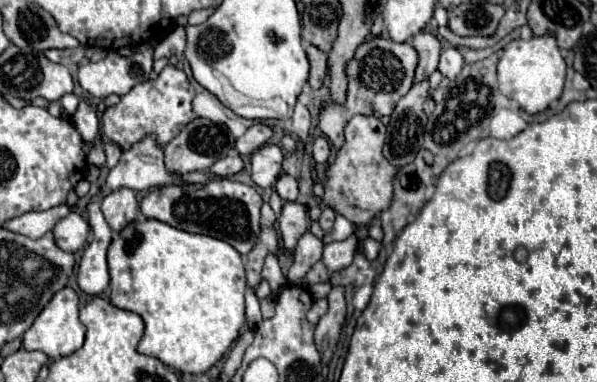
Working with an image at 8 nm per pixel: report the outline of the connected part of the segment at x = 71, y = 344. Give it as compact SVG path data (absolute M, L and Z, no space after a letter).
M64 287L50 299L50 303L44 307L44 311L40 311L36 321L32 323L32 327L24 333L22 345L28 351L44 351L50 359L56 359L80 349L84 343L84 333L86 329L78 319L78 295L72 287Z

